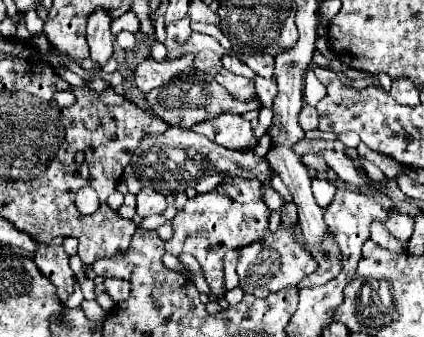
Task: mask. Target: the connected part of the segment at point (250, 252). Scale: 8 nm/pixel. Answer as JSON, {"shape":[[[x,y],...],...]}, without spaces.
{"shape":[[[280,225],[276,233],[266,233],[260,241],[254,241],[240,249],[236,273],[238,273],[240,287],[244,289],[244,293],[250,293],[254,297],[264,297],[290,285],[296,287],[300,279],[314,273],[316,267],[318,267],[318,261],[294,237],[294,227]]]}

